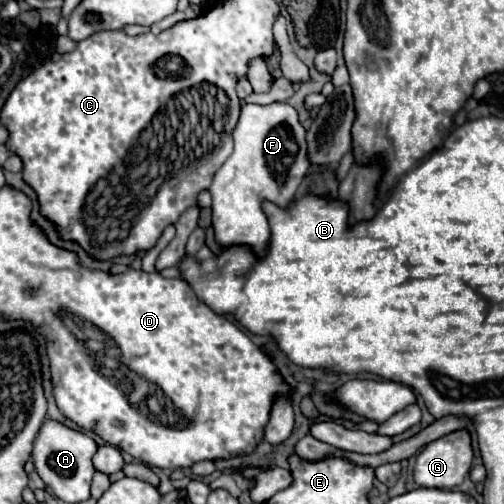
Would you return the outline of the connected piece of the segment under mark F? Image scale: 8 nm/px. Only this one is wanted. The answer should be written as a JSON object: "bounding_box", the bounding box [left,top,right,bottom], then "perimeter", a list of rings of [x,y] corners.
{"bounding_box":[209,102,309,250],"perimeter":[[[271,102],[269,106],[241,106],[241,116],[233,130],[233,152],[215,172],[209,188],[213,196],[211,208],[215,208],[215,238],[221,246],[225,246],[225,242],[249,242],[253,250],[265,246],[269,222],[265,222],[265,214],[261,214],[261,198],[269,198],[269,202],[277,202],[277,206],[285,206],[285,202],[293,200],[309,170],[305,134],[307,130],[299,122],[299,112],[291,104]]]}

